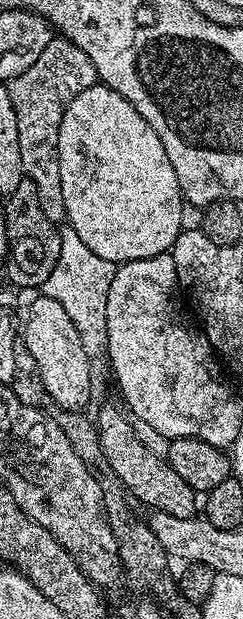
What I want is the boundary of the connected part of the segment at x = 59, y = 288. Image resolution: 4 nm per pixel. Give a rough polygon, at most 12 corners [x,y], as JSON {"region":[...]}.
{"region":[[62,226],[42,296],[59,301],[90,361],[109,367],[107,293],[117,267]]}

